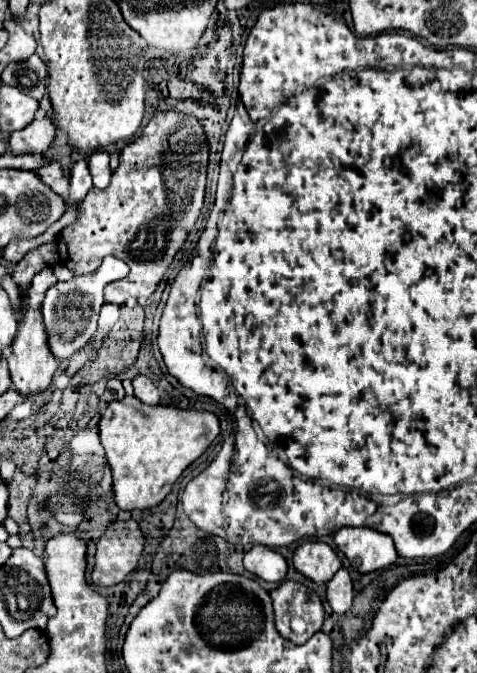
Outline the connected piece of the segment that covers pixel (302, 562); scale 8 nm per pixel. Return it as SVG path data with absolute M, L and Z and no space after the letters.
M324 542L300 544L292 556L292 564L302 576L316 584L328 584L342 566L336 552Z

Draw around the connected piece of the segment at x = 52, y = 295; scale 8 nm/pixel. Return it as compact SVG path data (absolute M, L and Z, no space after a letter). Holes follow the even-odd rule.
M106 256L106 260L102 262L102 268L98 268L98 272L84 274L84 276L74 276L68 282L56 282L46 292L46 298L42 302L42 314L44 314L44 324L46 324L46 330L48 330L50 348L52 348L54 356L58 360L70 358L74 352L82 350L86 346L86 342L92 340L92 336L96 332L96 322L98 322L100 308L104 304L104 286L108 282L124 278L126 274L128 274L128 266L120 258ZM72 328L80 328L80 340L82 340L82 344L74 344L72 342L72 336L74 336Z

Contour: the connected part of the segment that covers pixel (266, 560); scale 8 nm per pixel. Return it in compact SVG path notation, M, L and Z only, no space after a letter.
M254 546L250 552L244 554L244 568L266 580L266 582L282 582L288 570L286 560L282 558L282 554L270 550L270 548L262 548L262 546Z

